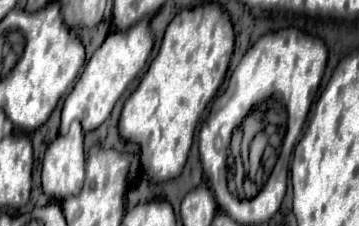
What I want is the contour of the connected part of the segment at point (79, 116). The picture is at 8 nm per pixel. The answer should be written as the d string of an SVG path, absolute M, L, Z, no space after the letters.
M140 20L140 24L136 24L136 28L130 28L128 32L110 34L104 40L104 44L94 52L94 56L90 58L82 76L74 84L72 92L68 94L68 98L64 102L64 108L62 108L60 132L62 134L68 132L68 128L74 120L78 120L82 124L84 132L96 130L110 116L116 100L124 94L128 84L144 68L146 58L152 50L152 44L154 44L154 38L152 38L152 30L148 26L148 20Z

